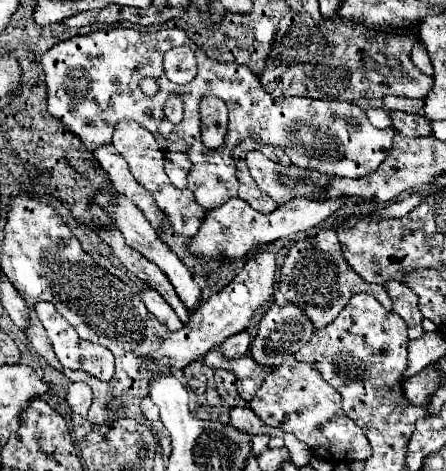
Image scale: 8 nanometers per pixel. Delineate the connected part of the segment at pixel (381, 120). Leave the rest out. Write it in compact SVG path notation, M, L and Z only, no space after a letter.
M368 108L366 116L368 116L368 120L374 128L390 128L392 126L392 120L390 120L388 112L382 110L382 108Z

